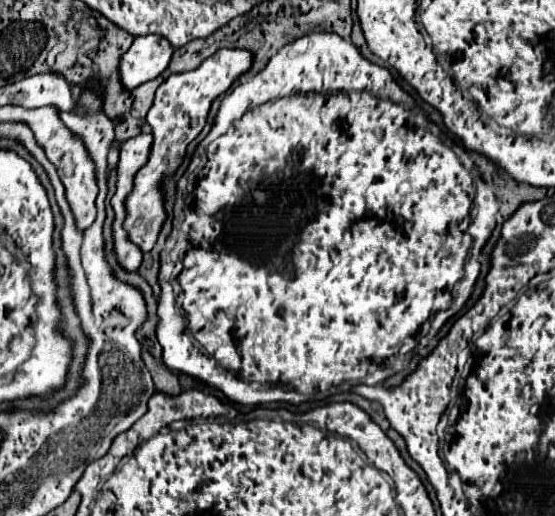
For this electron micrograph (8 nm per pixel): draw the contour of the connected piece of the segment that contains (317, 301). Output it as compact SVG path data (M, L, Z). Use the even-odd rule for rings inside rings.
M313 32L313 34L301 36L301 38L285 44L275 56L271 56L267 66L259 74L249 78L245 84L241 84L237 90L233 90L227 98L223 99L211 131L198 145L195 156L192 157L191 164L185 172L187 174L184 174L177 183L173 230L165 242L164 249L159 254L161 296L157 300L157 316L159 316L157 340L163 348L163 362L169 370L191 376L195 382L201 382L209 388L223 392L225 398L229 398L229 402L233 402L233 404L243 404L243 406L269 404L269 402L301 404L313 400L313 397L306 398L304 394L313 396L315 392L325 392L331 386L339 386L341 382L347 382L347 380L359 380L359 384L369 384L369 386L377 386L377 384L385 382L389 376L403 370L405 359L403 354L413 352L413 348L417 346L417 338L415 338L417 334L425 336L430 324L432 338L445 326L445 322L451 316L461 312L461 308L471 298L475 282L481 274L479 254L481 254L483 246L487 244L487 240L491 238L495 224L497 224L497 220L495 220L498 212L497 198L482 179L479 169L470 158L469 153L462 146L451 145L449 148L439 136L429 132L419 122L419 116L413 110L416 108L415 100L401 88L388 69L363 58L359 48L351 40L343 40L335 32ZM473 202L478 204L478 214L475 216L475 220L471 218ZM177 312L185 318L187 330L191 332L193 340L191 340L191 336L187 336L187 330L183 328L183 318Z

